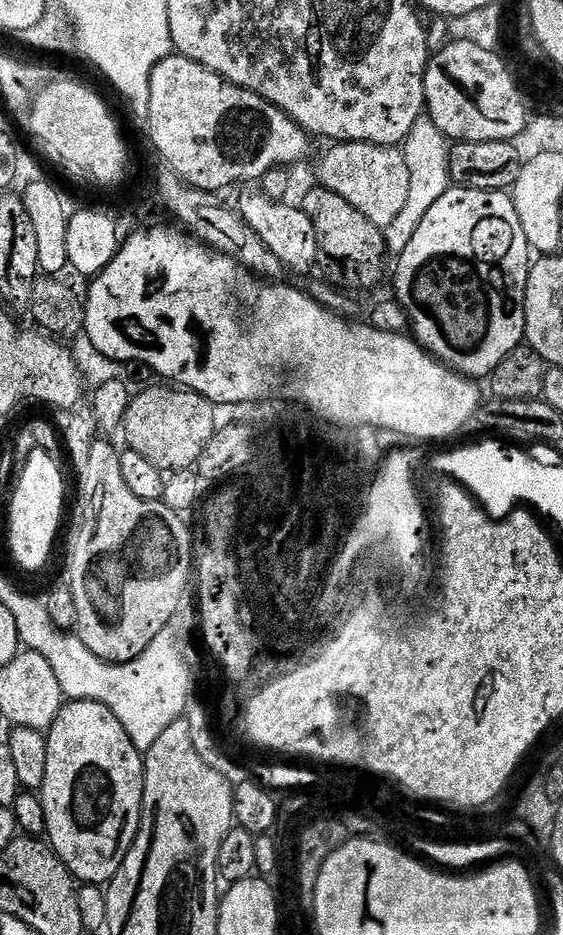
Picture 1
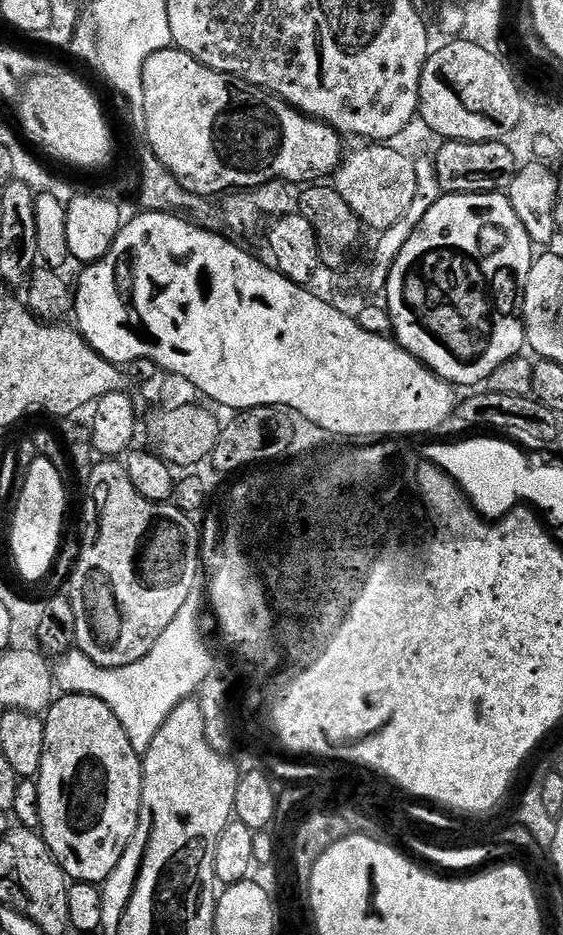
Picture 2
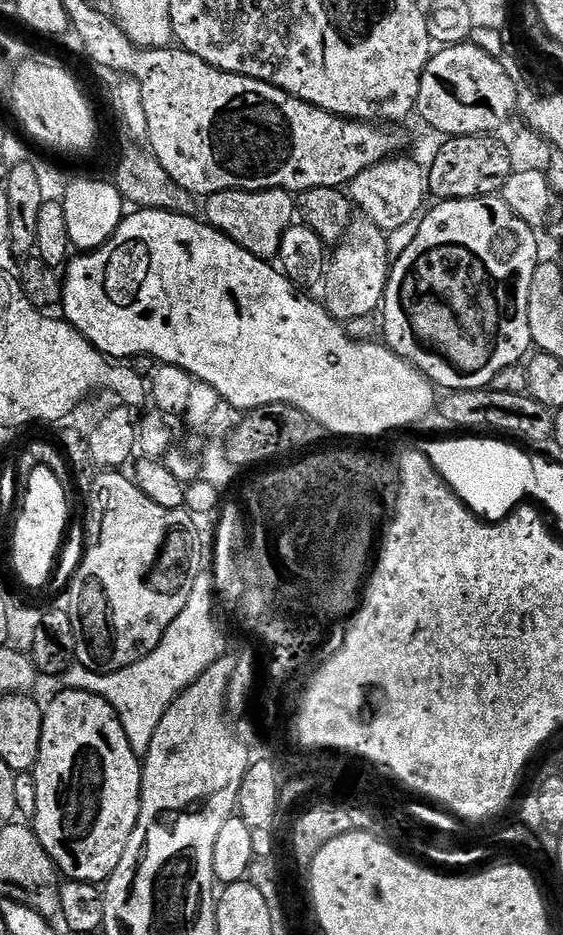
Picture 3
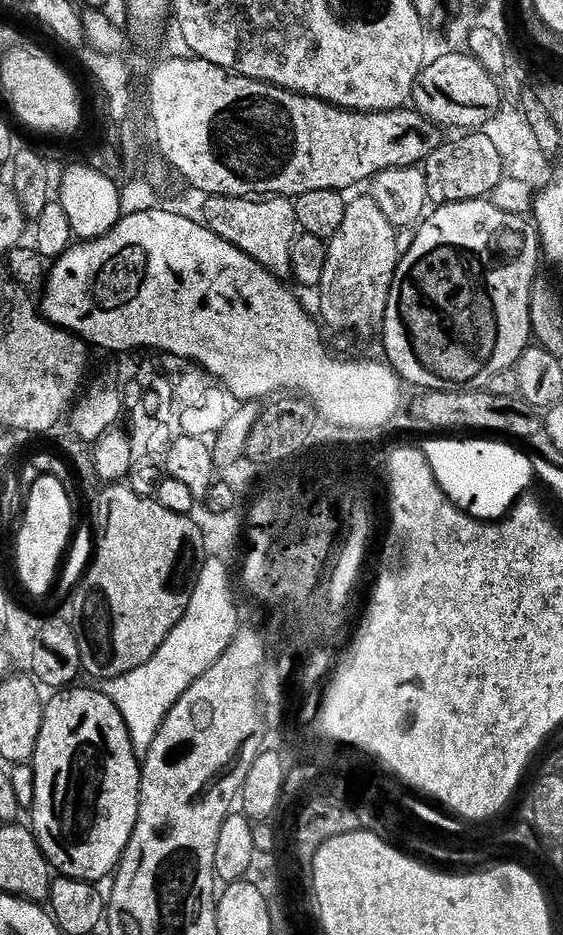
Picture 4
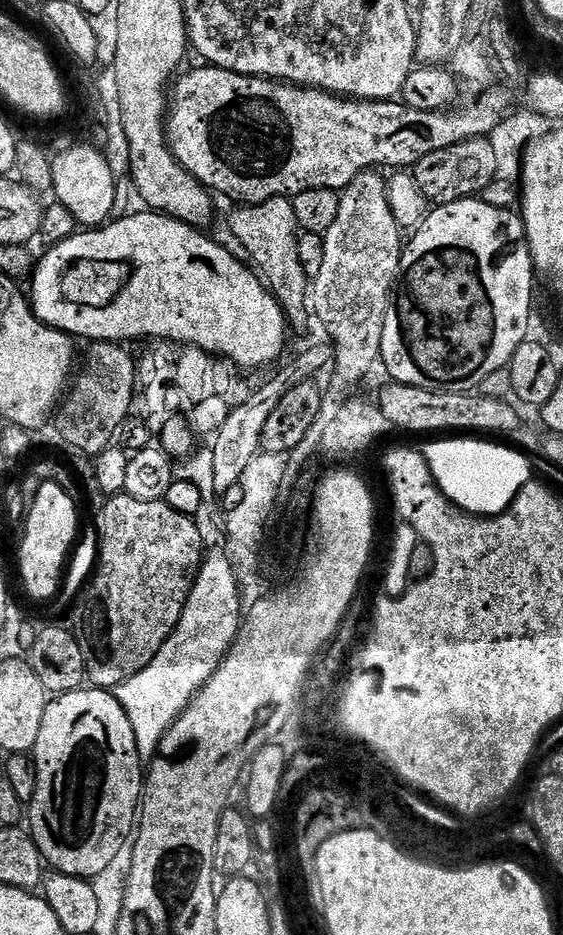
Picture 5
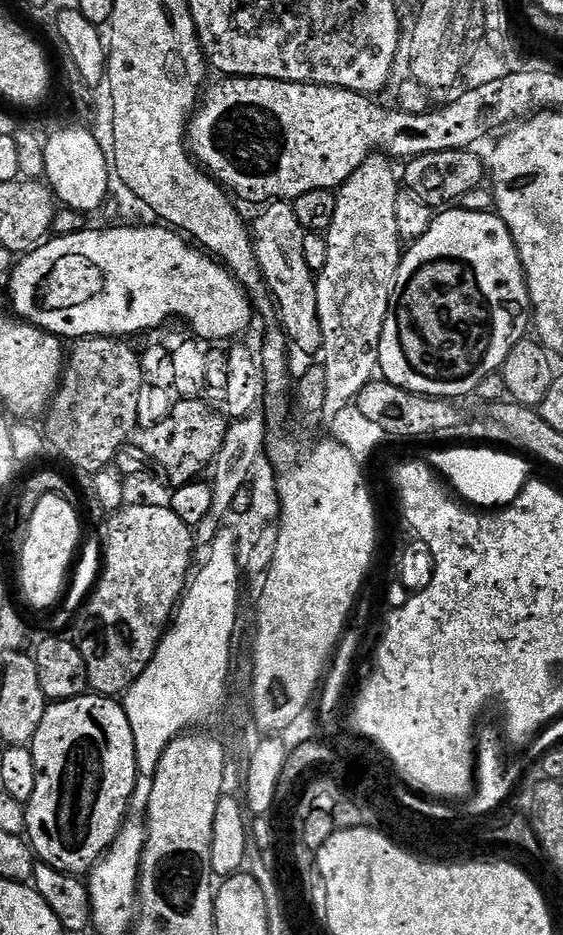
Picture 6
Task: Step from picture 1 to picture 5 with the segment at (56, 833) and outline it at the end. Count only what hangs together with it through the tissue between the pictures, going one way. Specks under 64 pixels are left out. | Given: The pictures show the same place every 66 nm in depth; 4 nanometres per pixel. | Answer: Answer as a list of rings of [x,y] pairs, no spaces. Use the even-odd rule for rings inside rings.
[[[95,686],[49,699],[38,742],[30,755],[36,762],[36,789],[26,808],[26,824],[47,867],[71,876],[97,878],[119,858],[124,843],[129,843],[138,824],[146,785],[134,726],[130,726],[126,710],[115,694]]]

